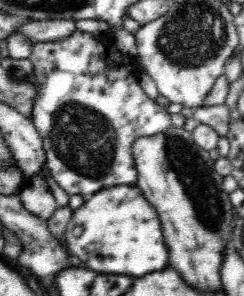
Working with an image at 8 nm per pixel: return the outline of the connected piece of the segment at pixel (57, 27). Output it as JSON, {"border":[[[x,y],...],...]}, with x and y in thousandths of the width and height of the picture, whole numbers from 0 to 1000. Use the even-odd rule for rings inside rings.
{"border":[[[123,64],[98,78],[70,115],[102,122],[131,145],[148,142],[230,142],[283,125],[311,101],[299,68],[139,68]]]}

